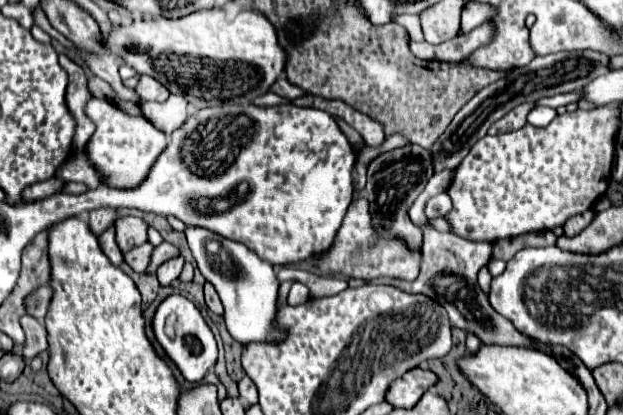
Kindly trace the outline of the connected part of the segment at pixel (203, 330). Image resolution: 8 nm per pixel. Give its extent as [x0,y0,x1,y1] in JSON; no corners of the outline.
[152,295,218,383]

